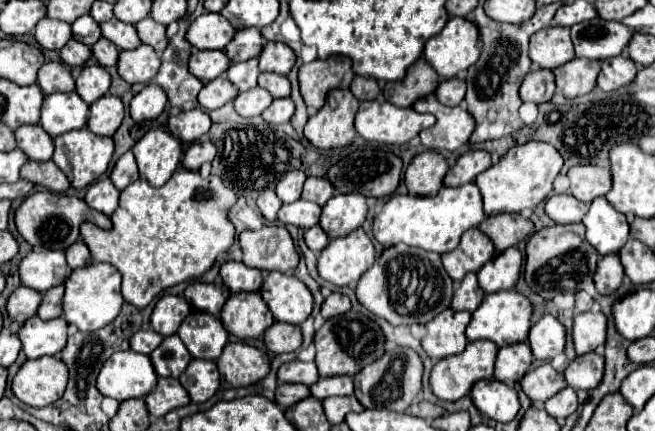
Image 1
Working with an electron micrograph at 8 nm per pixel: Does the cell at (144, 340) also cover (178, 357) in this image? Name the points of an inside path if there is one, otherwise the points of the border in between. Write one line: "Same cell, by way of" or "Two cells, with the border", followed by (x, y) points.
Two cells, with the border (150, 355), (154, 350), (156, 350), (158, 346), (160, 346), (161, 341), (164, 341), (165, 337)

